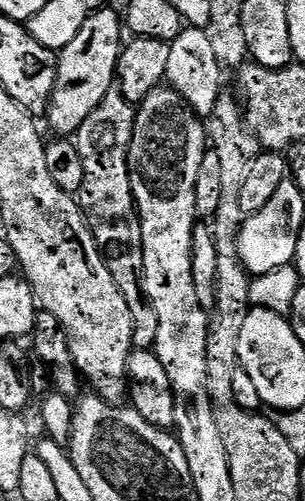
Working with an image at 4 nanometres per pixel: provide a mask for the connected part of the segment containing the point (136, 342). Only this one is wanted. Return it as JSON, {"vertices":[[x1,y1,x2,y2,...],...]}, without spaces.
{"vertices":[[114,86,99,101,99,109,79,125,75,142,79,157,83,157,83,185,79,192,79,206,85,224,100,248,108,272,127,301,132,317,132,343,136,350,150,350,157,342,158,314,145,296,145,268,143,266,143,229,137,216,137,206,131,193,129,176,129,146,135,127,137,108,123,97,120,87]]}

